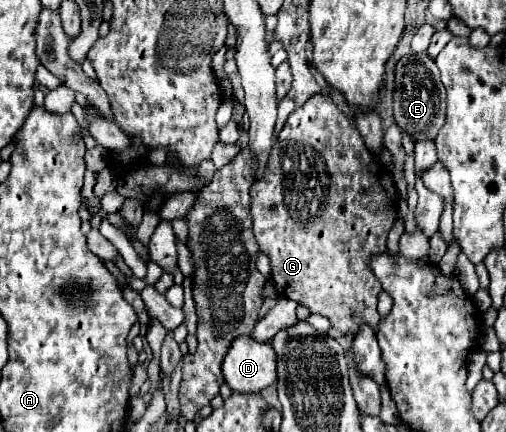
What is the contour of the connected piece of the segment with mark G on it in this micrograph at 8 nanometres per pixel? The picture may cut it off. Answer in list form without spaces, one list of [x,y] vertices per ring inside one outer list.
[[[313,94],[303,106],[299,106],[285,122],[283,130],[279,132],[279,136],[273,140],[273,148],[271,148],[271,154],[269,154],[269,170],[265,170],[265,178],[261,178],[261,184],[253,184],[251,188],[251,216],[253,216],[253,232],[255,232],[255,238],[259,242],[259,248],[261,252],[265,252],[271,260],[271,278],[275,282],[275,288],[281,296],[285,298],[291,298],[295,300],[297,304],[303,304],[307,306],[311,312],[317,312],[317,314],[323,314],[325,318],[331,320],[333,328],[337,328],[341,334],[357,334],[361,330],[363,324],[371,326],[377,334],[379,330],[379,322],[381,322],[381,316],[377,312],[377,298],[381,294],[381,282],[373,276],[373,272],[369,270],[367,266],[367,258],[373,254],[373,252],[385,252],[387,250],[387,236],[397,220],[397,208],[399,208],[399,194],[397,194],[397,188],[395,188],[395,182],[393,182],[393,176],[389,174],[387,168],[383,170],[375,170],[373,164],[375,164],[375,156],[369,154],[369,150],[365,148],[365,142],[363,138],[359,136],[359,132],[355,130],[355,124],[353,120],[349,120],[339,108],[337,104],[331,100],[329,94]]]

